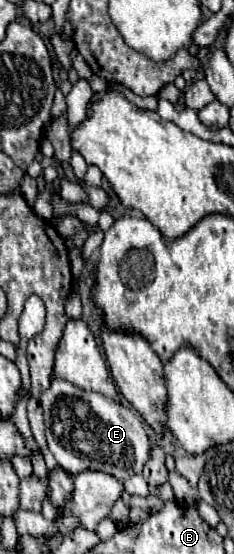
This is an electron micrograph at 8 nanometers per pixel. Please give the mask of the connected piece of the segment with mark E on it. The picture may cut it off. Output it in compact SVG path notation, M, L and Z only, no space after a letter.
M54 378L50 388L40 394L40 404L44 408L48 448L64 470L70 474L100 470L120 482L142 472L150 454L150 440L138 414L124 404L116 404L96 392L80 390L62 378Z

